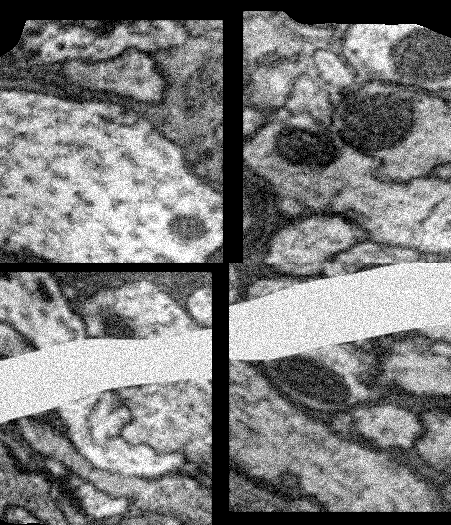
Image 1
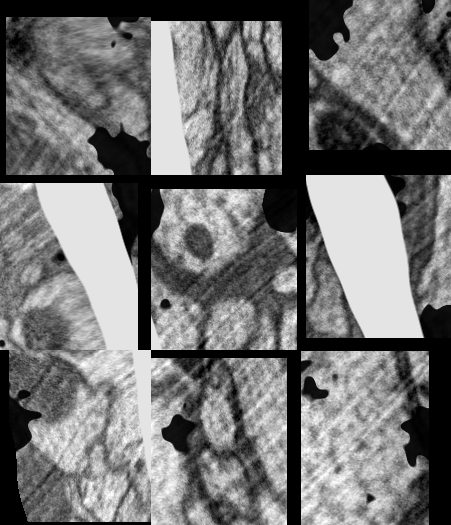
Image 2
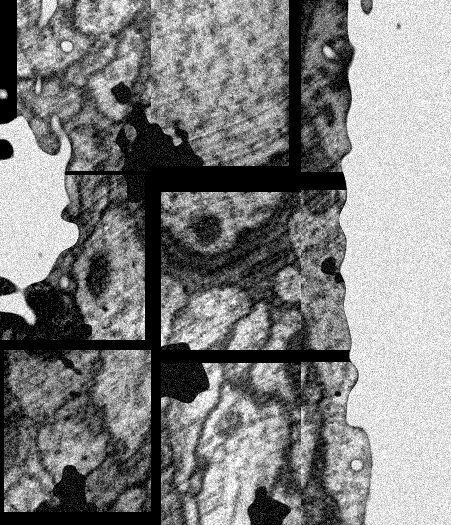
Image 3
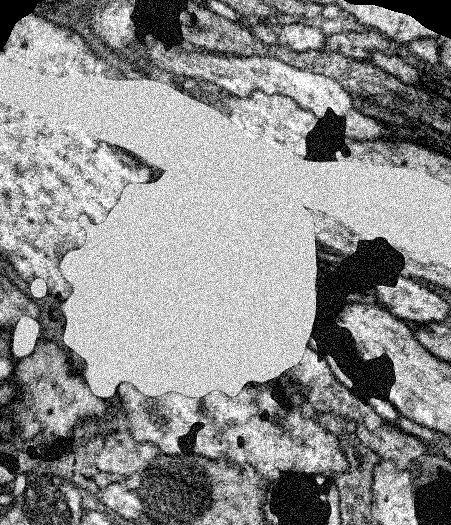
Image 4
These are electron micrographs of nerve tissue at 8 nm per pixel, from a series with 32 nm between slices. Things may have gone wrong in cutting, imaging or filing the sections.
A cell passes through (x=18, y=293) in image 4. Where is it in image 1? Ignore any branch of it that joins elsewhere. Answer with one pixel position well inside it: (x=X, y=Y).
(x=134, y=74)

